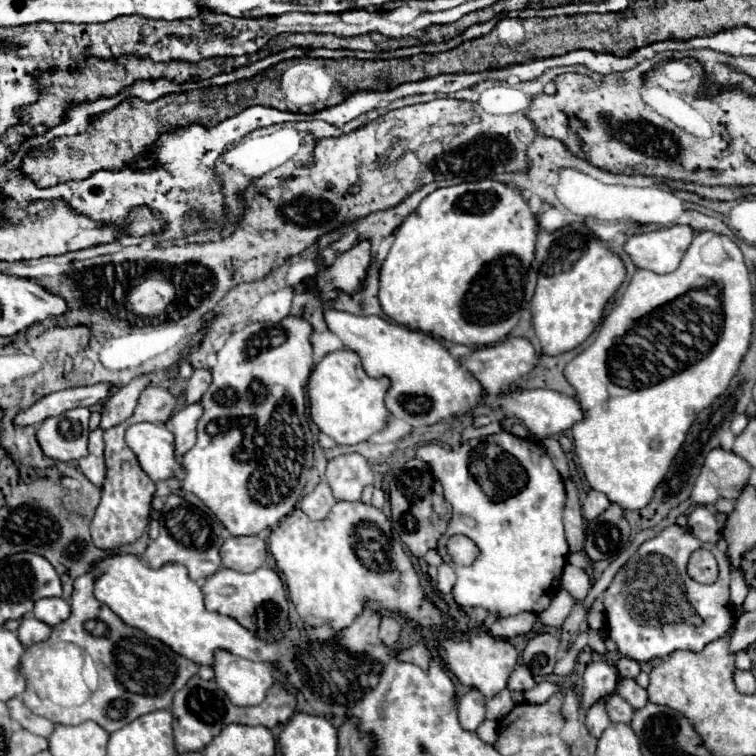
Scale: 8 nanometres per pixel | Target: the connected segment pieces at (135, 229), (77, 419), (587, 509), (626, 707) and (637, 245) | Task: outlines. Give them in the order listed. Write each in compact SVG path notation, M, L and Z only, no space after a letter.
M146 206L134 208L130 212L128 222L130 222L130 234L134 234L134 236L142 236L142 234L148 234L148 232L158 232L164 224L164 220Z
M74 408L60 416L46 418L36 432L44 454L62 462L72 462L88 456L88 420L88 408Z
M590 490L584 504L582 504L582 514L584 518L588 520L594 520L598 514L602 514L606 508L610 506L610 500L606 498L606 494L602 492L596 492L596 490Z
M612 694L606 702L606 712L612 722L630 722L632 720L632 706L618 694Z
M686 224L670 226L632 236L624 250L630 254L636 268L646 268L656 274L670 274L678 268L692 238L694 232Z

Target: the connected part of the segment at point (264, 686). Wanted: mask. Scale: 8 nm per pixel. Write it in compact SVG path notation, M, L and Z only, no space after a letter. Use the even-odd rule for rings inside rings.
M216 652L212 670L216 684L236 706L256 706L272 686L272 668L266 662L252 662L232 652Z

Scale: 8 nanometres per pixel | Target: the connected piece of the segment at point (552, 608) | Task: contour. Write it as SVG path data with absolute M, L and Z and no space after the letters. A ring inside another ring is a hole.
M560 590L560 592L552 598L550 606L540 614L540 620L542 620L546 626L560 626L560 624L568 618L574 602L576 602L576 600L574 600L566 590Z

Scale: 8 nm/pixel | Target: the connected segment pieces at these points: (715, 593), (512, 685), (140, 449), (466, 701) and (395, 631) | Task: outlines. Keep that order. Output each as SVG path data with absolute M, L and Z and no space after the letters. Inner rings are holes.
M674 524L666 530L662 530L658 536L646 540L640 546L640 550L614 576L610 588L604 594L608 636L616 642L622 656L634 658L636 662L664 658L664 656L672 654L674 650L700 652L712 640L728 636L728 632L734 628L734 610L732 610L732 602L730 602L728 584L730 584L730 562L716 548L716 544L700 542L686 528L680 528L678 524ZM698 548L708 548L718 560L720 572L718 572L718 580L714 584L700 584L700 582L688 578L688 574L686 574L688 558Z
M518 666L512 676L508 678L508 688L510 690L516 690L516 692L524 692L524 690L530 690L534 688L534 678L530 674L530 670L526 666Z
M148 422L132 424L126 430L126 444L154 482L174 478L182 472L180 460L174 452L174 434L166 426Z
M470 690L464 696L460 696L458 700L458 718L464 730L476 730L480 726L480 722L484 720L484 712L486 712L486 704L484 704L484 696L478 690Z
M384 616L382 622L380 622L380 630L378 630L378 636L384 644L388 644L388 648L394 646L396 638L400 634L400 624L396 622L394 616Z

